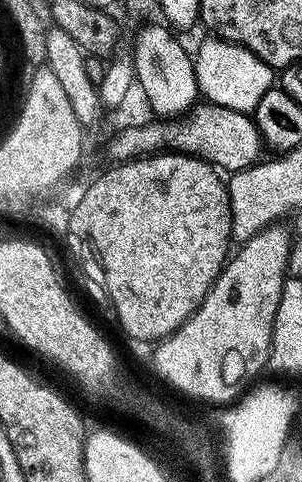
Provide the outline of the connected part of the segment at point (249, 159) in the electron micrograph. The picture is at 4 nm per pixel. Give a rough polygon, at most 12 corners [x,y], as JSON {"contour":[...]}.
{"contour":[[208,101],[125,127],[113,161],[196,155],[225,173],[262,158],[252,114]]}

